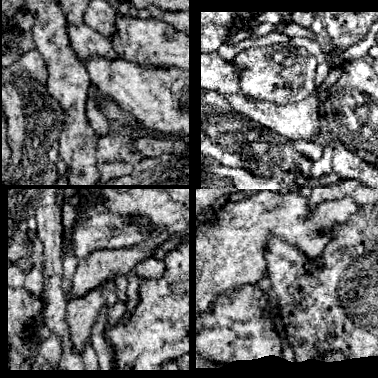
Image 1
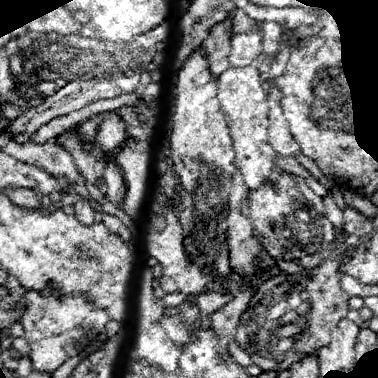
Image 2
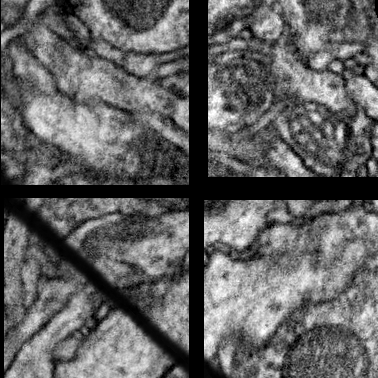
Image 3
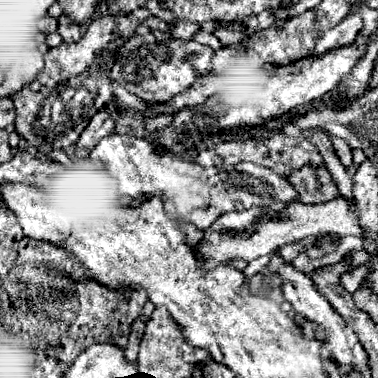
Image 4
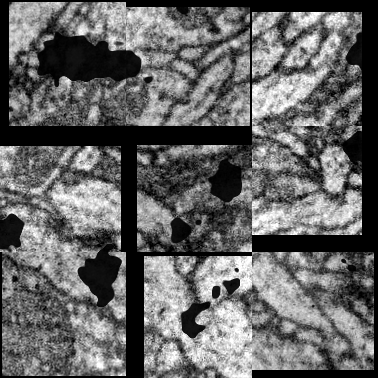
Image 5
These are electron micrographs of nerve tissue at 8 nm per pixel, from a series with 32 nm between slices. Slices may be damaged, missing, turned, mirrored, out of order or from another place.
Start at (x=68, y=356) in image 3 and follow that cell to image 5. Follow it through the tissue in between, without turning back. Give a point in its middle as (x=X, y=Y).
(x=309, y=335)

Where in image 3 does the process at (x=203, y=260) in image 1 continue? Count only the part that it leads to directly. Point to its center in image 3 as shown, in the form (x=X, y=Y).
(x=133, y=348)

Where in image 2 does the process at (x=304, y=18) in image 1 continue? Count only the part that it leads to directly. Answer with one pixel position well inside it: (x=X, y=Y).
(x=355, y=222)

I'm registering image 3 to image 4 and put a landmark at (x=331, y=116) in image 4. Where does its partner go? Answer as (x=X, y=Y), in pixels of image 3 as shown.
(x=24, y=157)

